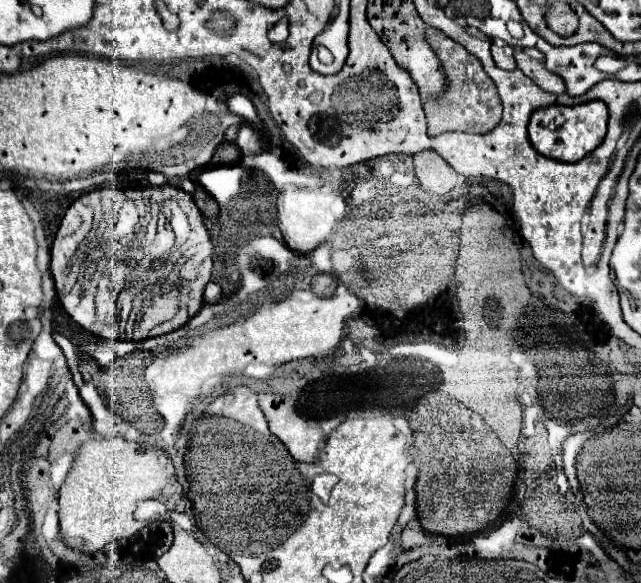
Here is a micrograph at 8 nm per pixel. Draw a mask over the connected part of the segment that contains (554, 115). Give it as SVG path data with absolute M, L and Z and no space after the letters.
M588 101L584 105L574 105L574 107L552 105L532 113L528 135L532 145L544 157L564 163L576 163L604 141L606 125L608 125L608 109L602 101Z

